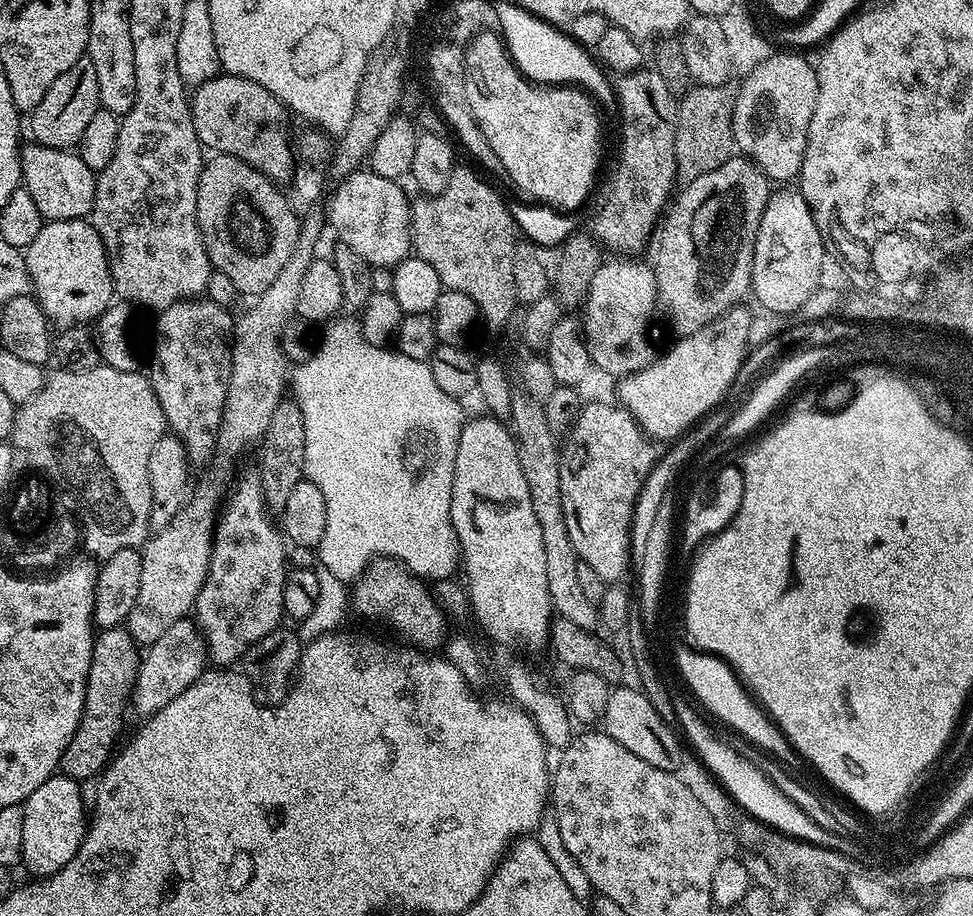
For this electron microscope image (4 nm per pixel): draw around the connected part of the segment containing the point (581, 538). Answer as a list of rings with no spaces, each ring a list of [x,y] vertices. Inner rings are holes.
[[[596,400],[593,404],[585,403],[581,407],[580,413],[576,416],[576,421],[566,433],[566,439],[562,444],[562,463],[560,466],[560,477],[562,478],[562,494],[564,495],[564,513],[566,514],[566,530],[570,530],[570,542],[574,546],[576,555],[580,557],[583,564],[590,566],[598,578],[606,582],[616,582],[621,579],[620,576],[630,565],[630,553],[632,550],[632,515],[636,509],[636,500],[644,488],[646,478],[651,474],[652,468],[656,465],[658,459],[657,445],[649,437],[645,436],[640,428],[640,423],[632,417],[619,403],[607,404],[604,400]]]

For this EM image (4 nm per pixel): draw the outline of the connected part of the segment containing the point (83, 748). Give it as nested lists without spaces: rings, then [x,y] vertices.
[[[127,627],[105,628],[93,639],[92,661],[88,671],[80,727],[74,730],[74,738],[70,738],[68,749],[60,756],[58,765],[63,775],[77,782],[85,782],[92,775],[95,777],[103,773],[106,764],[105,761],[100,761],[100,756],[109,755],[108,746],[120,728],[120,715],[124,712],[124,704],[126,708],[129,703],[141,659],[141,649],[128,633]]]

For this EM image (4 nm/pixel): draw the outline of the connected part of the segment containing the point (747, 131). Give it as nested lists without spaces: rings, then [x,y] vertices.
[[[780,50],[752,68],[745,75],[748,77],[744,85],[739,85],[733,106],[735,147],[747,159],[754,161],[772,182],[792,182],[799,177],[818,94],[813,61],[803,60],[795,54],[792,50]]]

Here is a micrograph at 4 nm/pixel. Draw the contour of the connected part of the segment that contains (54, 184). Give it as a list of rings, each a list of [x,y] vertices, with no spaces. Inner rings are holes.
[[[25,143],[20,149],[20,174],[23,187],[28,189],[30,198],[34,198],[45,221],[83,220],[91,213],[97,173],[90,171],[75,151]]]

